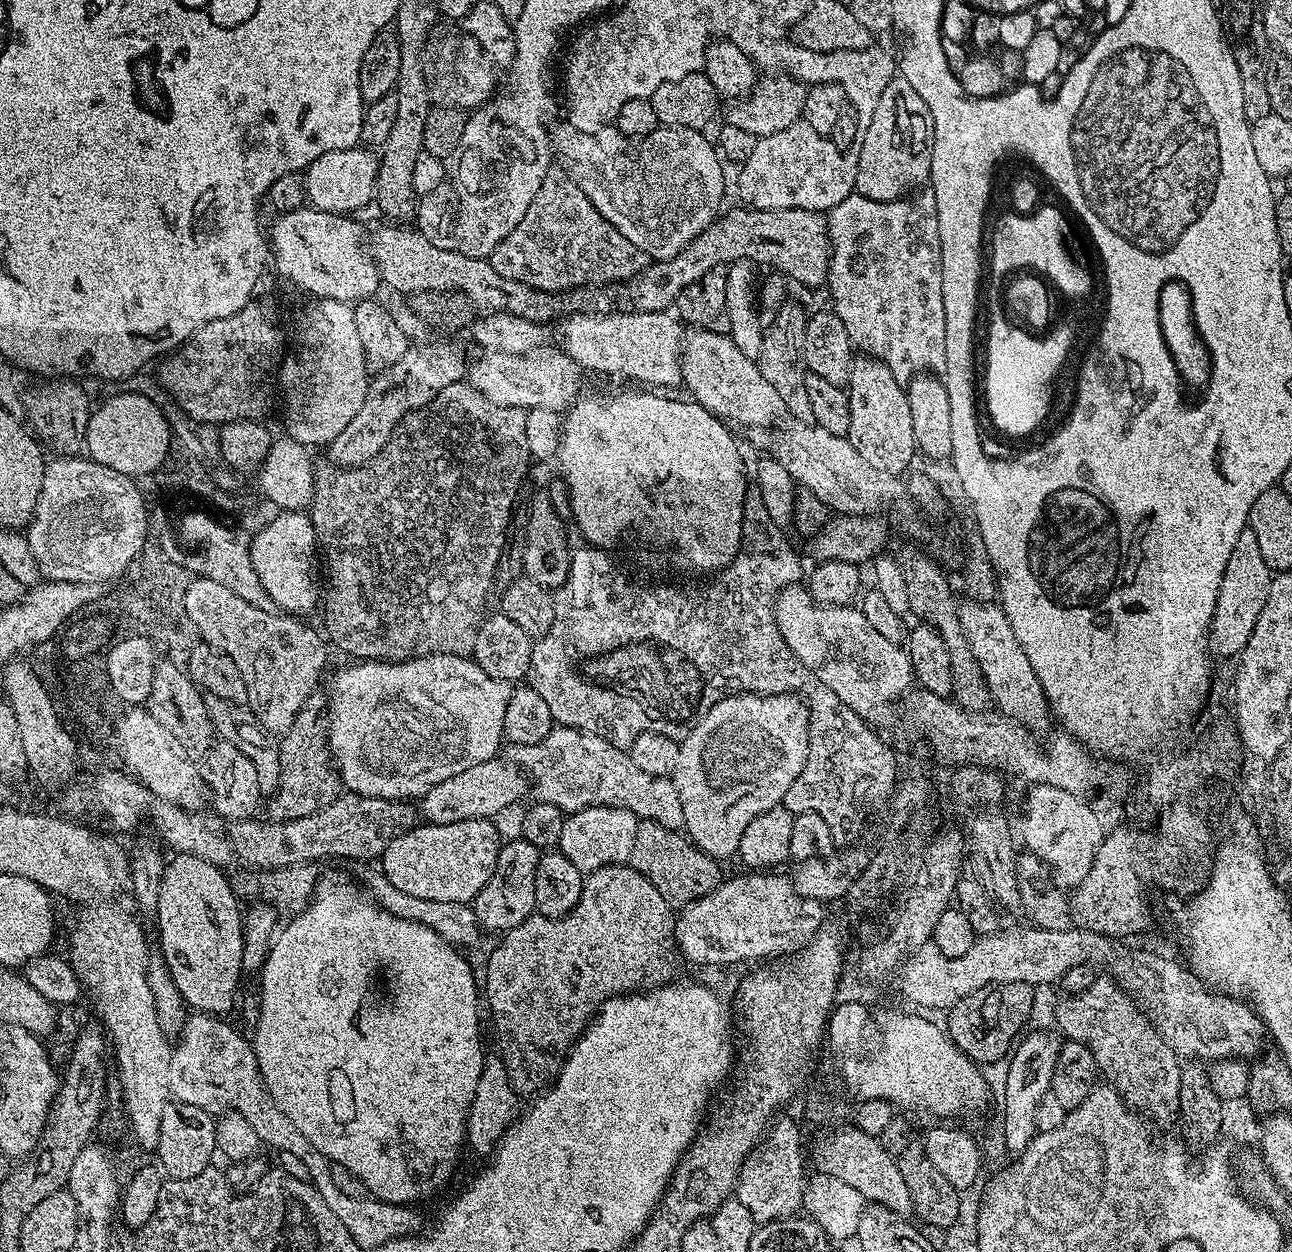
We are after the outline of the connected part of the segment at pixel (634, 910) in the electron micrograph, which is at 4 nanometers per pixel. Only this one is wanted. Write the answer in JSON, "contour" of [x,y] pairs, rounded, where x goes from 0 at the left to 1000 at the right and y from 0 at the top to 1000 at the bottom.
{"contour":[[[473,690],[453,699],[450,717],[441,730],[435,733],[413,730],[386,748],[387,755],[378,762],[375,780],[373,776],[373,786],[378,788],[376,805],[378,802],[381,808],[381,821],[387,833],[385,843],[399,872],[417,873],[418,866],[423,867],[430,860],[446,830],[452,827],[454,816],[464,808],[467,800],[504,791],[521,782],[520,767],[514,761],[521,741],[521,726],[506,711],[506,704],[488,692]]]}

